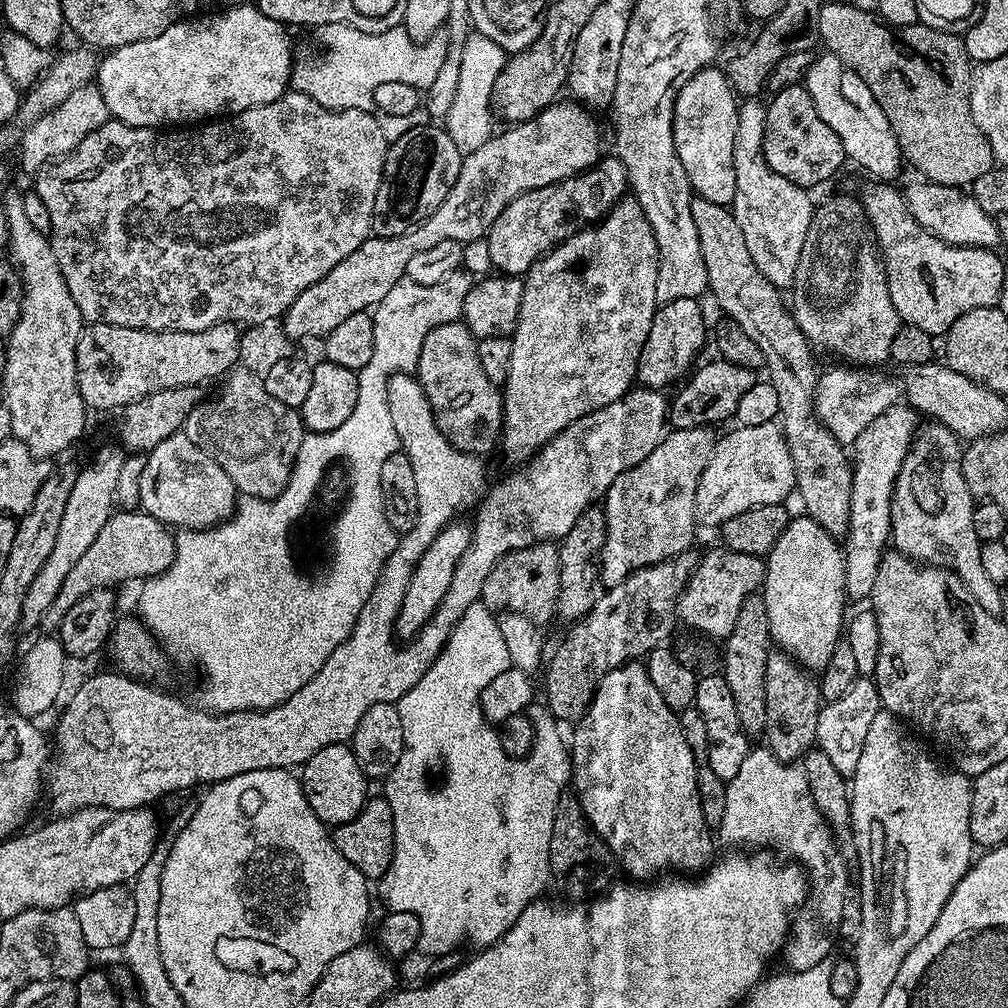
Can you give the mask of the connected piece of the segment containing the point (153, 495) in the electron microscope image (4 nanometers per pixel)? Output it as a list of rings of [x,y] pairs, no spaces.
[[[183,431],[175,432],[166,442],[158,442],[152,451],[143,457],[144,469],[140,472],[140,504],[139,507],[163,524],[175,526],[180,530],[199,530],[214,528],[217,524],[229,519],[238,504],[238,493],[234,482],[230,482],[230,474],[214,462],[190,438],[186,438]]]

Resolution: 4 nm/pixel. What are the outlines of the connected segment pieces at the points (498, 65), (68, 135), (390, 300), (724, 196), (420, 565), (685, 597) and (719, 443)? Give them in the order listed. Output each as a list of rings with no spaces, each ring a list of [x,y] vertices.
[[[473,31],[471,35],[463,37],[464,45],[454,102],[450,105],[448,115],[442,120],[448,137],[454,141],[462,154],[478,150],[478,146],[482,146],[488,141],[488,137],[493,135],[492,91],[494,82],[498,82],[498,74],[502,74],[506,63],[506,53],[498,46],[498,42],[490,42],[490,38],[477,31]]]
[[[95,83],[87,84],[79,88],[62,102],[54,111],[48,112],[42,118],[27,125],[23,129],[24,137],[19,137],[18,148],[20,144],[20,164],[29,174],[35,174],[41,168],[65,157],[69,152],[74,151],[78,142],[86,138],[98,126],[102,126],[110,119],[110,113],[106,106],[106,98],[102,98],[99,87]]]
[[[457,274],[438,282],[434,286],[422,286],[410,279],[402,279],[389,292],[371,313],[373,322],[373,353],[364,366],[366,376],[359,376],[360,382],[374,382],[376,362],[378,368],[384,362],[384,368],[393,368],[395,372],[412,374],[419,369],[422,342],[426,334],[443,324],[457,323],[464,314],[464,299],[470,294],[473,277]]]
[[[716,66],[694,74],[676,99],[672,119],[676,153],[682,158],[693,193],[706,198],[706,202],[728,206],[734,198],[734,134],[738,134],[739,109],[731,80]]]
[[[453,522],[444,528],[430,542],[430,546],[422,554],[422,558],[416,563],[416,569],[412,571],[412,577],[408,583],[406,594],[402,598],[400,613],[396,619],[395,633],[403,638],[415,637],[416,633],[423,628],[436,612],[436,608],[442,602],[446,590],[452,585],[452,575],[456,569],[456,564],[462,558],[464,551],[468,549],[468,543],[472,541],[471,527],[459,528],[459,523]]]
[[[716,546],[713,552],[702,556],[696,569],[688,577],[686,586],[676,604],[676,615],[681,625],[697,628],[704,638],[726,638],[738,622],[738,610],[752,596],[761,591],[764,583],[765,561],[754,554],[731,552],[729,548]]]
[[[773,422],[771,424],[763,424],[762,426],[746,426],[745,428],[736,426],[733,427],[733,432],[728,432],[724,437],[715,441],[712,449],[712,456],[708,459],[708,465],[706,470],[702,470],[700,475],[700,481],[696,487],[696,518],[701,525],[713,524],[713,526],[719,526],[724,524],[730,518],[734,518],[738,514],[742,514],[746,510],[751,508],[757,508],[758,506],[766,506],[767,504],[784,504],[787,501],[788,495],[793,495],[796,486],[796,467],[794,462],[790,458],[790,450],[788,449],[788,441],[784,439],[784,434],[779,423]]]

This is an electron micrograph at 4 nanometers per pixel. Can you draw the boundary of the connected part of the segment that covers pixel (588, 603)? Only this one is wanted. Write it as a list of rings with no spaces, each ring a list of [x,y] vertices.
[[[593,506],[587,508],[570,526],[570,530],[559,541],[560,557],[558,558],[558,598],[556,599],[555,615],[561,616],[567,622],[581,620],[590,609],[596,605],[596,601],[602,592],[600,582],[600,569],[597,556],[600,547],[604,544],[606,532],[606,520],[603,507]]]

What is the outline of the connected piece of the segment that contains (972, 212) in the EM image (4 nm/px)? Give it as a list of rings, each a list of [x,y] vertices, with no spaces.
[[[919,182],[903,189],[904,201],[908,204],[910,214],[930,234],[948,244],[957,244],[963,248],[995,249],[1000,242],[996,229],[996,220],[978,206],[976,199],[967,191],[931,182]]]

